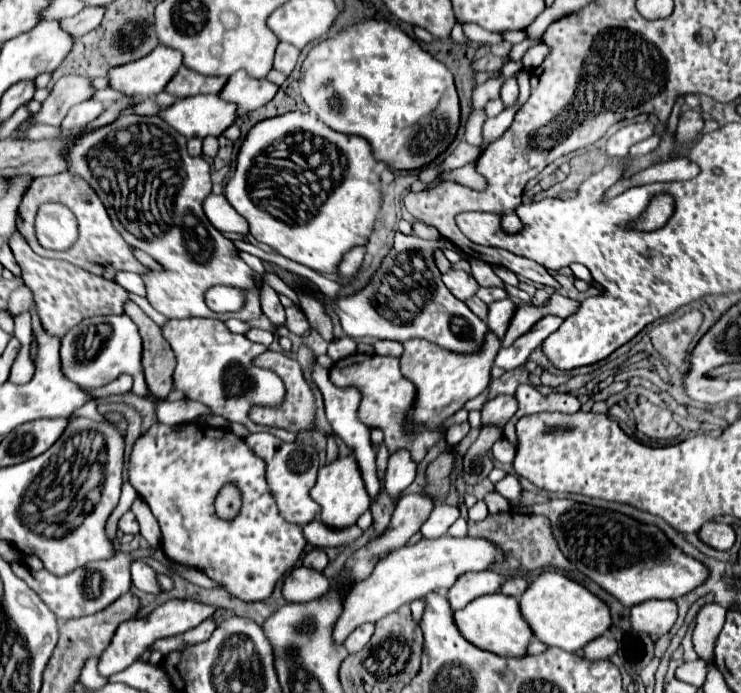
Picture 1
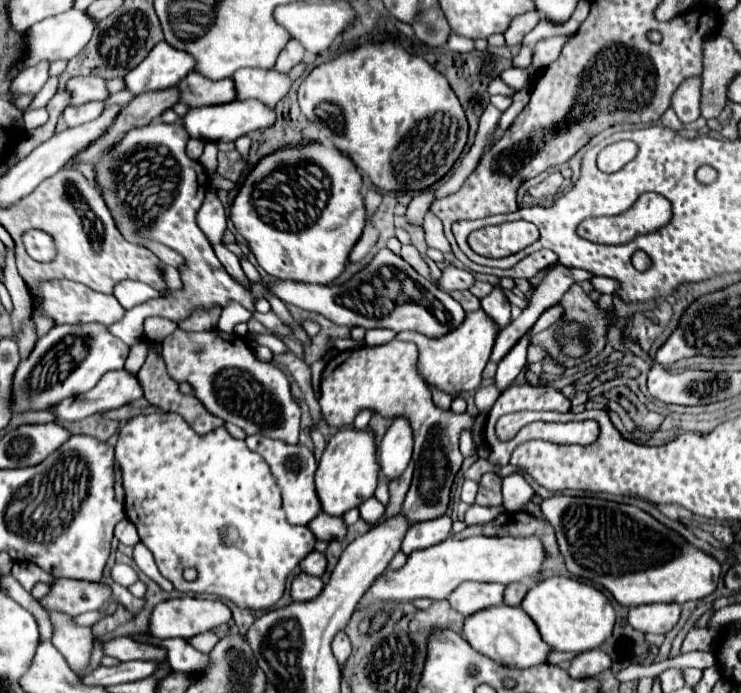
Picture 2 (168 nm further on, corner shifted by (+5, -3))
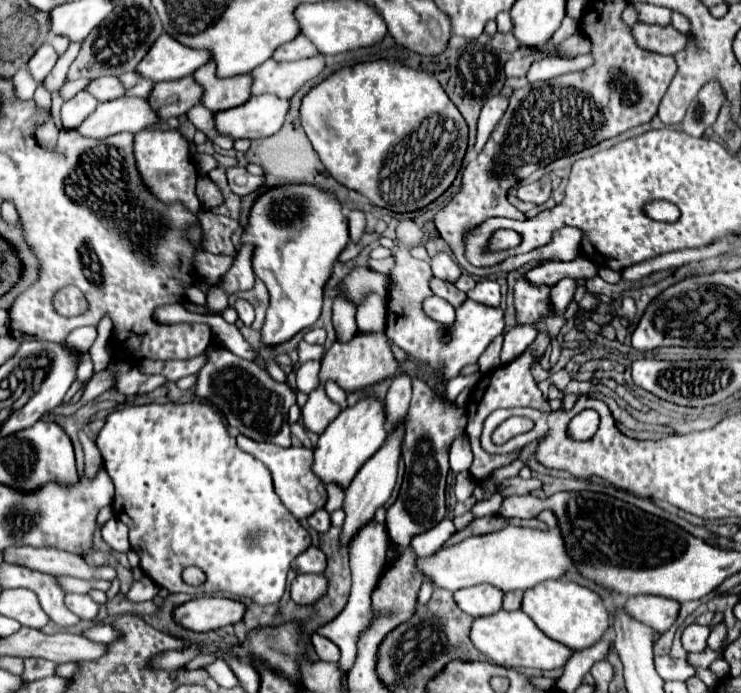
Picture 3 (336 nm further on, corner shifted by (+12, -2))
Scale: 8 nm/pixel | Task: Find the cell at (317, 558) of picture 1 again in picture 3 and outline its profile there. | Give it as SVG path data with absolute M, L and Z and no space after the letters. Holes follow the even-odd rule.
M310 546L292 562L292 570L298 574L308 574L308 572L322 574L324 568L326 568L326 554L318 546Z

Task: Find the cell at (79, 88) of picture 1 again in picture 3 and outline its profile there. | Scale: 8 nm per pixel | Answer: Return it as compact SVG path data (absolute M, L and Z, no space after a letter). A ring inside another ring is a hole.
M100 76L96 80L90 80L90 84L84 90L90 92L98 102L106 102L106 100L124 96L122 84L118 82L118 78L112 78L112 76Z

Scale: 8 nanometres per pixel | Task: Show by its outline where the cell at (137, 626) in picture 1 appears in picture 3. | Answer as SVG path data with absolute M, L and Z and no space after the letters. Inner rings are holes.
M224 596L194 598L190 602L178 604L172 612L172 618L178 626L194 632L218 630L228 624L236 624L244 616L244 604Z

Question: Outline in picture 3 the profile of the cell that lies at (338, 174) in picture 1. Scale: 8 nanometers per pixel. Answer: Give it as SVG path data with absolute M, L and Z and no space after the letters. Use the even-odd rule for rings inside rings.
M286 184L266 188L250 208L248 224L242 232L242 244L252 244L254 274L266 284L270 292L270 308L262 326L262 342L280 344L290 340L296 332L312 326L322 310L322 288L338 262L340 252L348 244L348 218L342 214L342 204L334 192L312 188L312 184Z

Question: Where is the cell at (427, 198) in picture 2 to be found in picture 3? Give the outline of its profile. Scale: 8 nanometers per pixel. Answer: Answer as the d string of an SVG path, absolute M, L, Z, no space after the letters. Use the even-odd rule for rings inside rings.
M408 212L398 216L398 226L396 226L398 250L394 254L396 256L396 266L390 272L390 276L394 280L394 288L392 288L390 298L388 298L386 336L396 346L400 346L402 350L406 350L412 358L416 358L420 362L426 362L434 372L438 372L442 378L450 380L450 378L456 378L464 366L474 364L480 358L480 354L488 348L488 344L496 336L502 334L502 330L504 330L504 318L502 318L502 310L498 308L500 300L502 300L502 294L500 294L498 282L494 282L494 280L482 280L482 282L478 282L476 288L468 292L468 300L460 308L456 308L456 320L446 330L448 340L444 342L444 328L440 324L436 324L432 318L428 318L422 312L422 308L420 308L422 300L426 296L433 295L429 286L430 280L433 277L430 264L424 262L424 260L416 260L410 254L412 246L422 244L422 236L424 236L422 228L416 224L416 220Z

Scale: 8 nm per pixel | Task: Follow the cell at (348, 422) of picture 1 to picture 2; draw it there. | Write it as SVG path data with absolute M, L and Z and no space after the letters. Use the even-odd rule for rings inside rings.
M371 497L371 499L367 499L367 501L359 507L359 513L361 513L361 519L363 519L365 523L377 525L377 523L383 519L383 515L385 515L385 507L383 507L375 497Z

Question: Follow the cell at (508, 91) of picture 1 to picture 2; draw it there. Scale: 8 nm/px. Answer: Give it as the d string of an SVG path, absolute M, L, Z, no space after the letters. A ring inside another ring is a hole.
M511 67L511 69L507 69L507 71L501 73L501 79L503 79L507 85L515 87L515 89L523 89L523 87L533 79L533 75L531 75L531 69Z

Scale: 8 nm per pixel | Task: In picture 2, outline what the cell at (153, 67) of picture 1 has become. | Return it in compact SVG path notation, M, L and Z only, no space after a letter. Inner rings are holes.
M161 41L147 55L147 61L143 61L143 65L137 65L131 73L127 73L125 85L133 95L167 89L171 85L177 85L193 69L195 59L187 51L179 51L167 41Z

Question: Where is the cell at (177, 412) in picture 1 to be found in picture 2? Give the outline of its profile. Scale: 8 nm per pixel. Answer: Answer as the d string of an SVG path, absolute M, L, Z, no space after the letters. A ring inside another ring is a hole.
M87 323L87 325L55 325L45 337L37 339L33 351L27 359L21 359L11 383L11 411L13 413L29 413L29 411L45 411L55 407L67 397L81 395L89 389L93 389L99 381L99 377L111 369L123 369L125 359L129 355L129 347L119 341L117 337L107 335L107 327L99 323ZM35 365L69 365L69 373L65 379L57 381L55 385L49 385L45 389L29 389L29 375Z

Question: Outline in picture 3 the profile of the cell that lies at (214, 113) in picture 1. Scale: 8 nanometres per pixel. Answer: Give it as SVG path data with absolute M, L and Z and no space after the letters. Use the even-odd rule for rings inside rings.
M270 94L252 96L240 108L216 112L216 128L232 138L266 138L280 130L290 104Z

